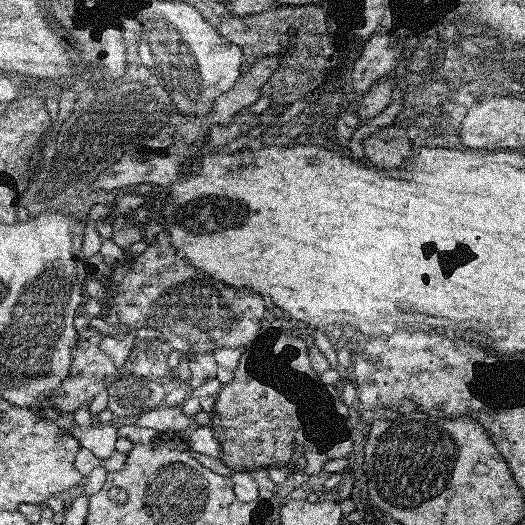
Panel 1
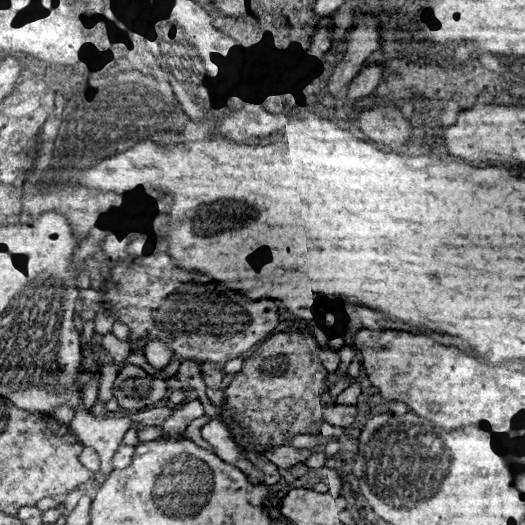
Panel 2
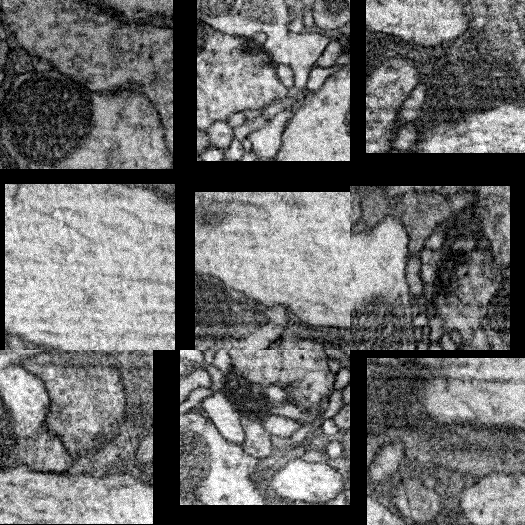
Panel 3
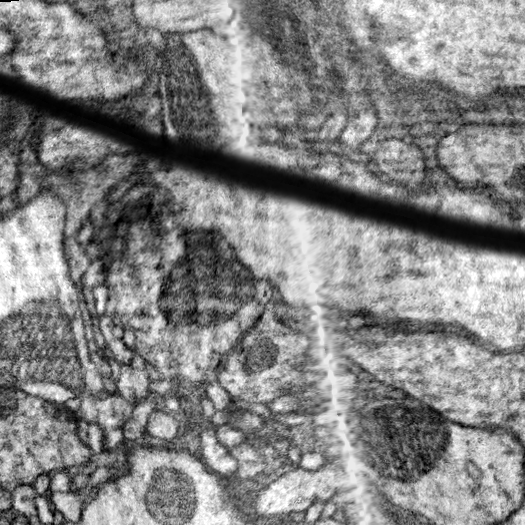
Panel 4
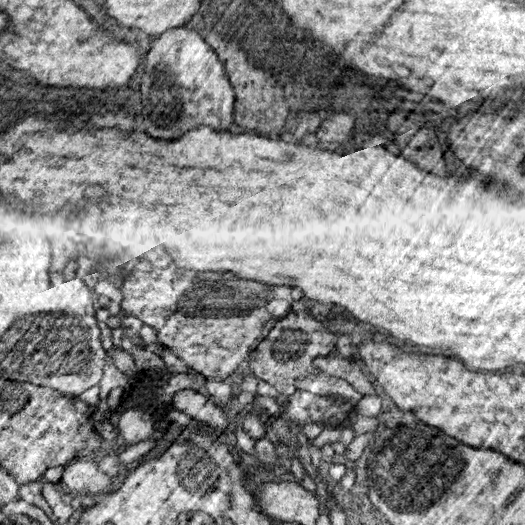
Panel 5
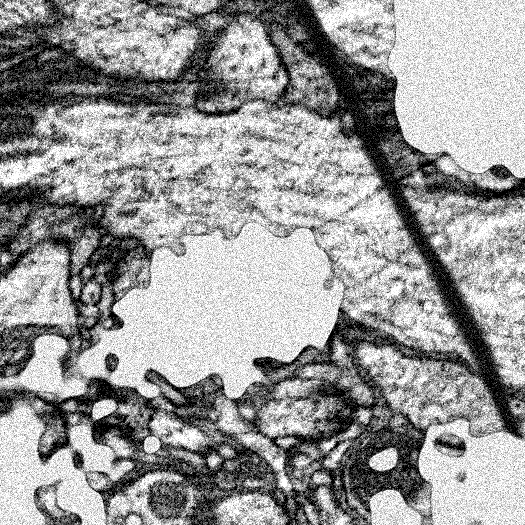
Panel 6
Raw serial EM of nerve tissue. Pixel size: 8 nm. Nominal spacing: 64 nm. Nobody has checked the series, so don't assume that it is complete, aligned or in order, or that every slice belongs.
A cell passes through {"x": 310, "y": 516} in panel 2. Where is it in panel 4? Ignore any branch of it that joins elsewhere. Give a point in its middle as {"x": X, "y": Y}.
{"x": 293, "y": 491}

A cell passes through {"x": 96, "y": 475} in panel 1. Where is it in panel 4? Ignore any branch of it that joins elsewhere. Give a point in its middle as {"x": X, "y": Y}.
{"x": 28, "y": 300}

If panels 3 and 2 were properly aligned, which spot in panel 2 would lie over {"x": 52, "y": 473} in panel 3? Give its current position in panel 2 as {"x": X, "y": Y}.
{"x": 256, "y": 141}

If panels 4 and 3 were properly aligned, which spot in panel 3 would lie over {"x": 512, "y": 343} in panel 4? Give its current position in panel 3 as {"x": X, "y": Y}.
{"x": 136, "y": 14}

